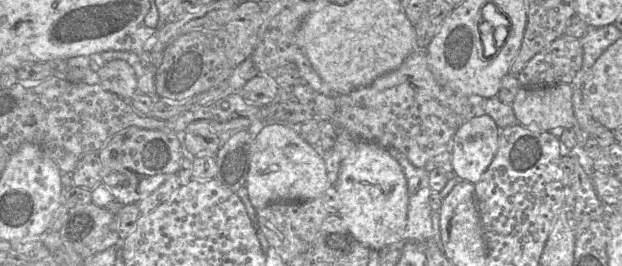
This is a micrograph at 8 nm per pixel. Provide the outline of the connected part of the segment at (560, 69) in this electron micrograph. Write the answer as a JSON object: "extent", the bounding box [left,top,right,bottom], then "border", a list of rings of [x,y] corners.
{"extent":[517,34,583,87],"border":[[[563,34],[537,53],[517,75],[521,87],[570,84],[583,63],[581,39]]]}

